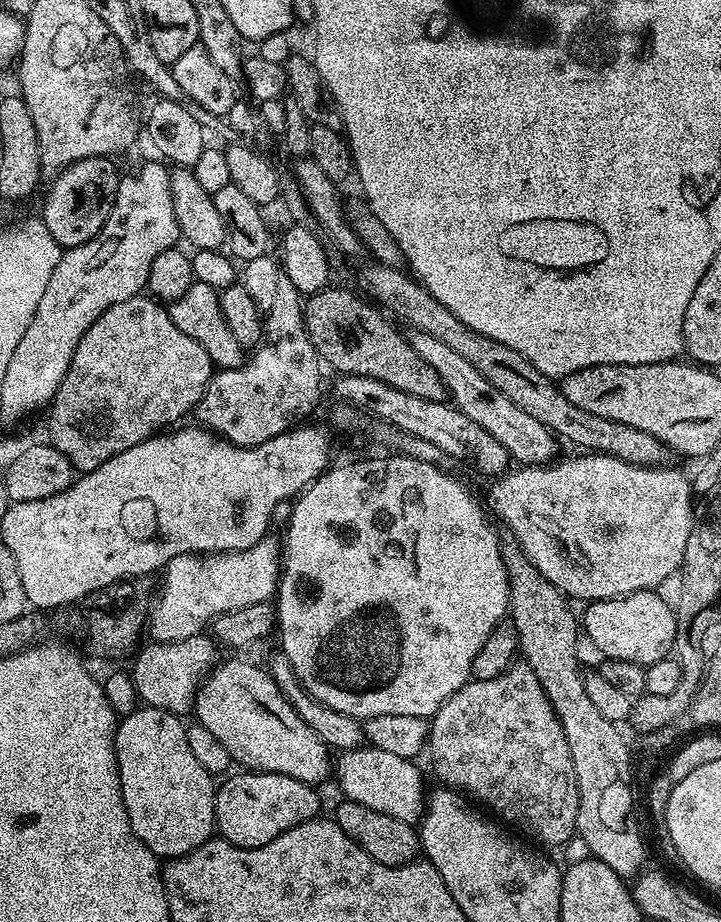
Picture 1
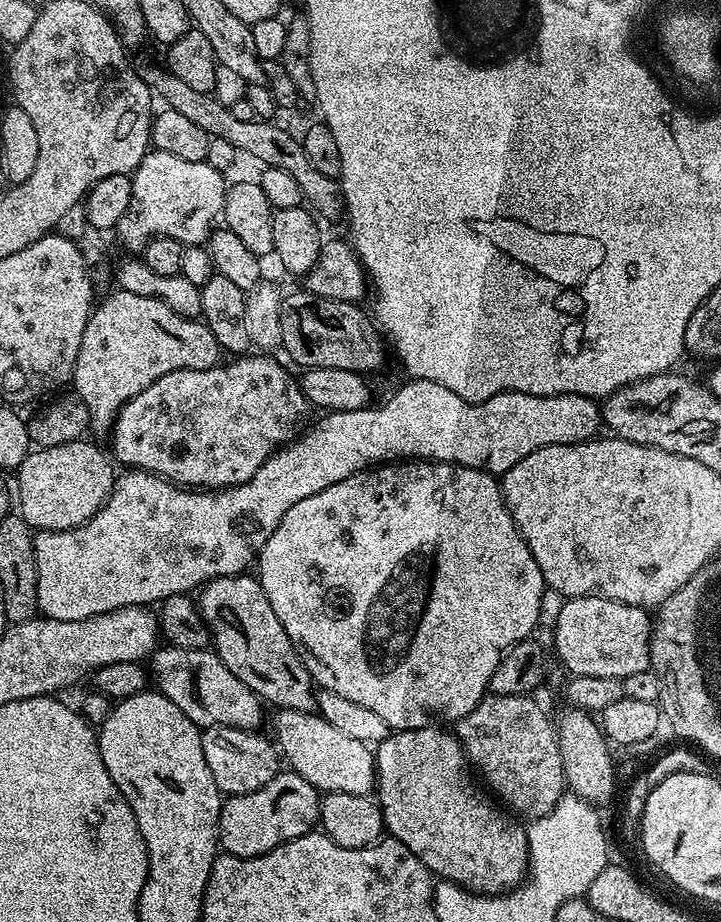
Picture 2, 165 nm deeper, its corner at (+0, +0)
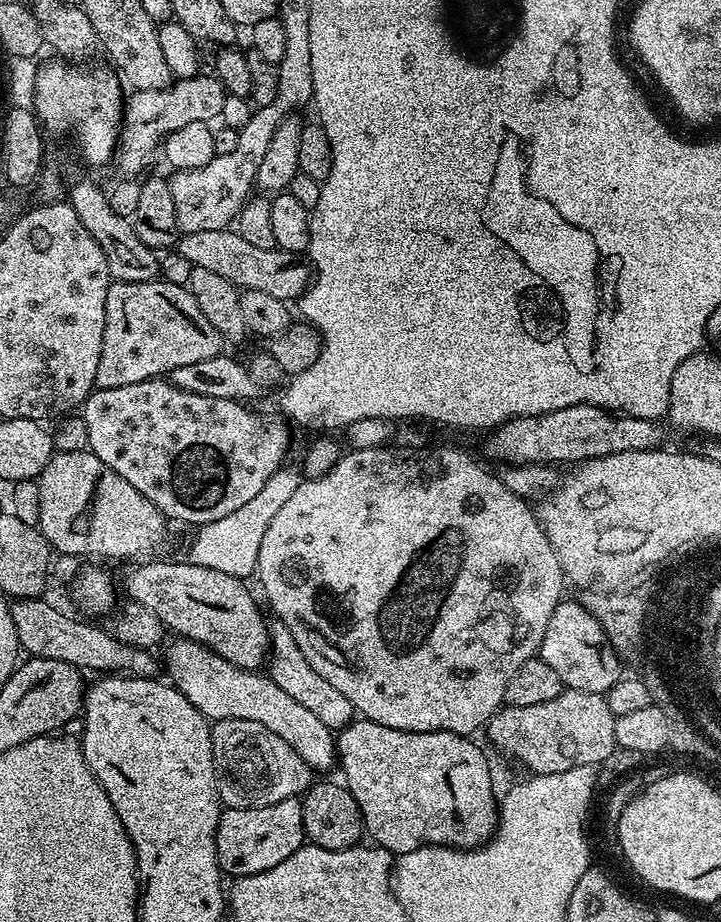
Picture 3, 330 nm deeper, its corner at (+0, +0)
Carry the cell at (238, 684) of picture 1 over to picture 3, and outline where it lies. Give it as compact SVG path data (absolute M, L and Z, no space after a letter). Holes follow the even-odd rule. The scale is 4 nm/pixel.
M37 598L35 600L12 600L10 607L14 618L14 630L18 630L18 642L21 649L29 657L54 658L54 662L66 662L73 664L75 668L96 672L92 674L127 674L129 676L143 676L152 678L161 671L162 664L159 659L152 657L153 653L147 648L135 648L126 646L126 642L118 642L118 638L112 636L111 631L99 628L99 623L89 622L87 619L75 620L64 612L59 612L52 604L47 604L47 599Z

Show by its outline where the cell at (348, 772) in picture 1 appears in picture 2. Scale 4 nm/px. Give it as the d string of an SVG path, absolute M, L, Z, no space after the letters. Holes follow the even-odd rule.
M281 708L275 713L277 716L272 720L272 728L276 731L274 735L275 743L286 761L287 767L293 772L297 772L310 786L314 786L317 792L341 792L342 794L362 794L369 795L376 787L376 758L373 749L369 745L349 738L346 734L341 734L335 726L330 726L316 712L299 712L289 708Z

